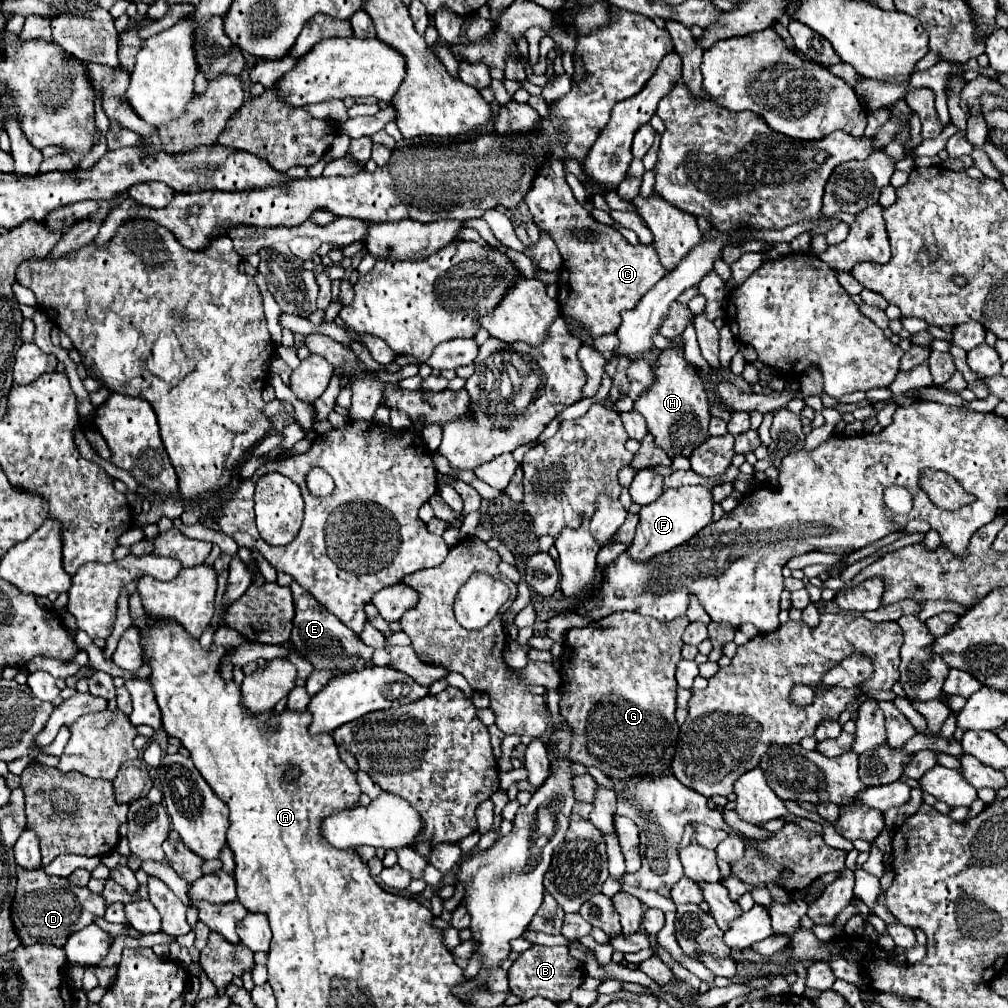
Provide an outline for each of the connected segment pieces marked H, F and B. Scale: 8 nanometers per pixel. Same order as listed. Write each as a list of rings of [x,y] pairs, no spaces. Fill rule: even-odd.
[[[682,336],[670,340],[670,348],[660,352],[658,360],[652,366],[652,372],[654,372],[654,384],[638,396],[634,408],[646,418],[648,430],[656,438],[656,446],[660,446],[670,458],[690,456],[696,444],[702,444],[710,436],[708,434],[710,402],[704,384],[700,380],[698,368],[684,358]]]
[[[682,486],[664,490],[664,494],[656,502],[652,502],[650,506],[642,506],[636,538],[626,554],[632,554],[634,560],[648,560],[652,556],[664,554],[674,546],[684,544],[712,522],[712,506],[714,498],[706,486]]]
[[[532,946],[528,952],[522,952],[520,958],[512,964],[508,978],[510,978],[510,992],[516,994],[520,1000],[530,1000],[534,996],[548,998],[552,1002],[566,1002],[570,992],[580,986],[582,982],[582,962],[568,954],[566,946]]]

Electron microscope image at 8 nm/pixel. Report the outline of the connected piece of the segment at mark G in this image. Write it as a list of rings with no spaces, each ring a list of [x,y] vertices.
[[[614,612],[584,628],[570,628],[566,632],[564,652],[560,656],[562,686],[558,704],[562,716],[574,730],[572,748],[566,754],[568,760],[596,766],[614,780],[630,780],[638,776],[658,778],[662,774],[672,774],[670,758],[674,756],[678,736],[678,724],[674,720],[678,684],[674,672],[682,660],[682,632],[688,624],[688,616],[662,622],[638,612]]]

